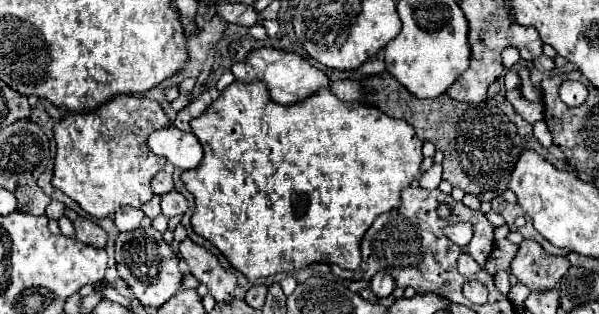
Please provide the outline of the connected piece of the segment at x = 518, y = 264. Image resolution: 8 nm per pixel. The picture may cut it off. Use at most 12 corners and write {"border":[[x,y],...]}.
{"border":[[523,241],[511,273],[533,291],[567,273],[567,257]]}

